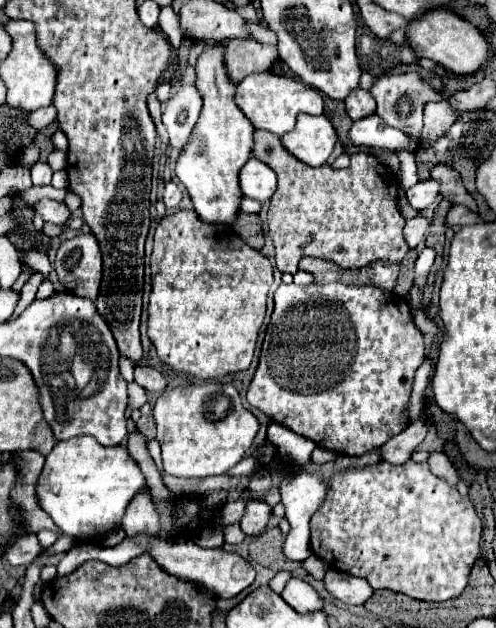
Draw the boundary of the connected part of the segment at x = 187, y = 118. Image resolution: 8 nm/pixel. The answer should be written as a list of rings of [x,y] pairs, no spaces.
[[[186,84],[178,92],[174,92],[166,104],[162,122],[170,136],[170,146],[182,150],[188,144],[190,132],[198,120],[202,108],[202,96],[196,84]]]

